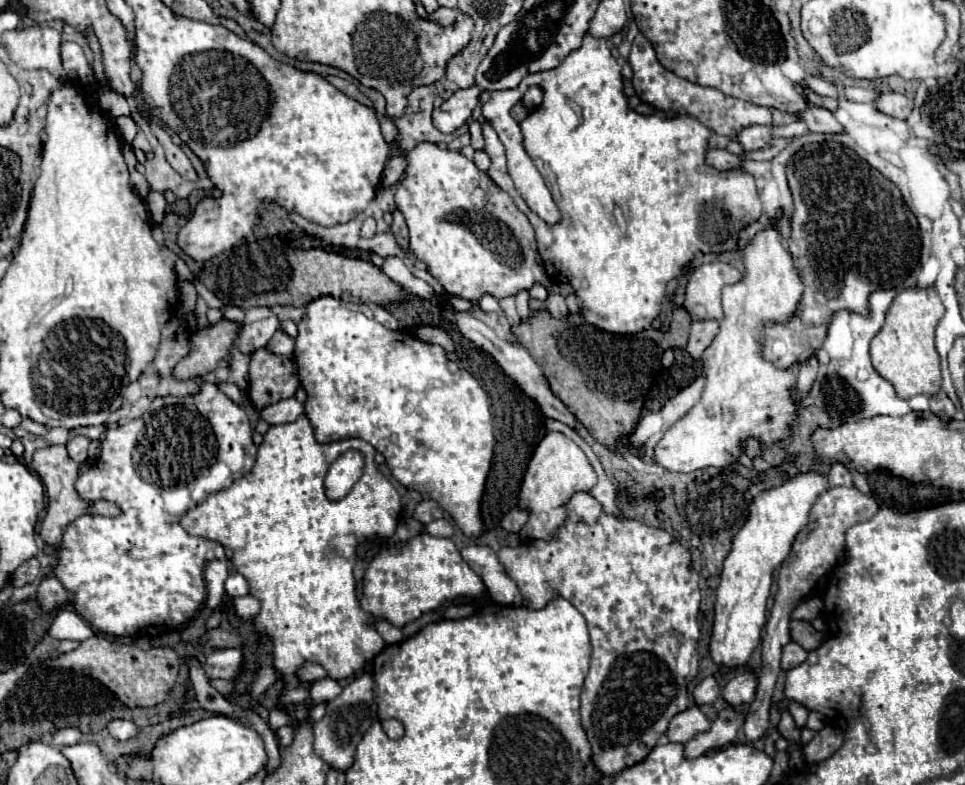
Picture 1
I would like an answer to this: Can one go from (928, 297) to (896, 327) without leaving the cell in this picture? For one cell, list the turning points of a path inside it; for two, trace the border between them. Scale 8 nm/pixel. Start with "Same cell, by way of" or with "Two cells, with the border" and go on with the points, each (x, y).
Same cell, by way of (915, 310)

